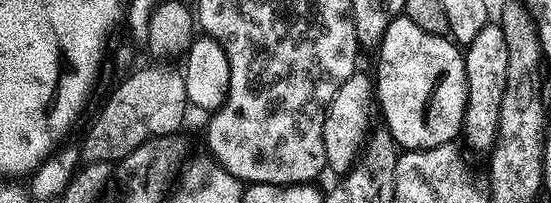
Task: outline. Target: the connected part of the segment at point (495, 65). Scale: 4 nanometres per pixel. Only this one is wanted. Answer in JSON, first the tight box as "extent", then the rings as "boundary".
{"extent":[462,21,508,153],"boundary":[[[491,21],[472,37],[472,41],[465,48],[466,60],[466,112],[462,122],[462,135],[466,139],[467,148],[475,147],[483,153],[489,152],[498,135],[498,121],[500,119],[500,101],[506,88],[508,73],[508,45],[504,41],[504,33],[497,22]]]}

